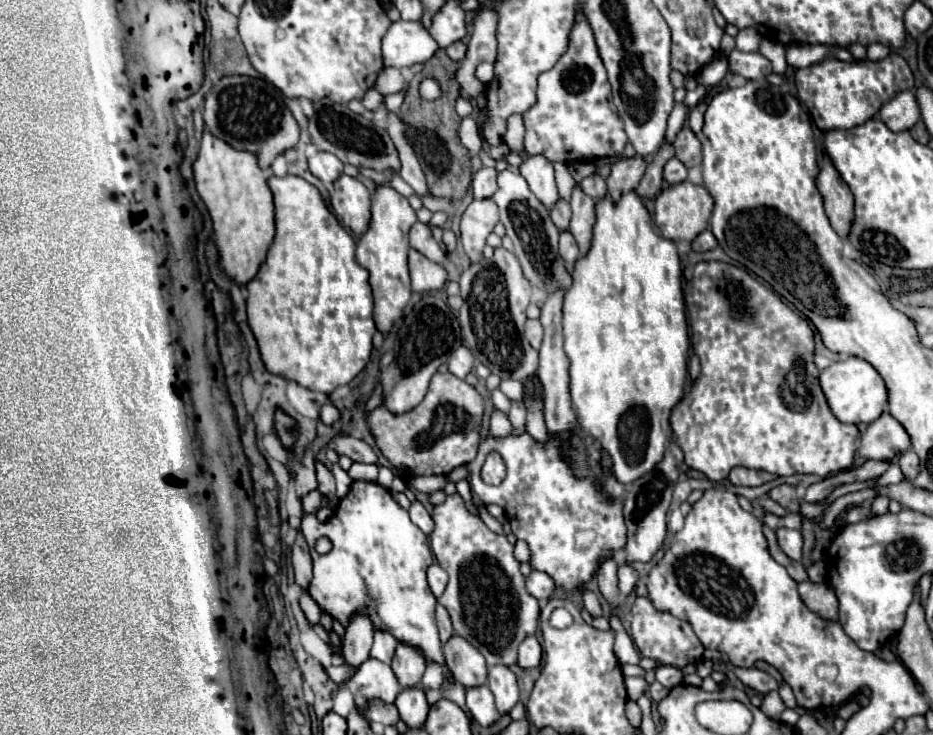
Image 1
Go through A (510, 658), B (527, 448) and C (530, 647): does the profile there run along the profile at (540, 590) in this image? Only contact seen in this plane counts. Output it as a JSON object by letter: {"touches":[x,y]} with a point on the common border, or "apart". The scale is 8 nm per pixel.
{"A":{"touches":[531,593]},"B":{"touches":[548,575]},"C":"apart"}

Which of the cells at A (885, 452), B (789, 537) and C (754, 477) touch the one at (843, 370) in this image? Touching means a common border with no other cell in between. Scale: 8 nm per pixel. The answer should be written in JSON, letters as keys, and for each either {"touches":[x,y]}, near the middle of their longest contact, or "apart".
{"A":{"touches":[877,417]},"B":"apart","C":"apart"}

